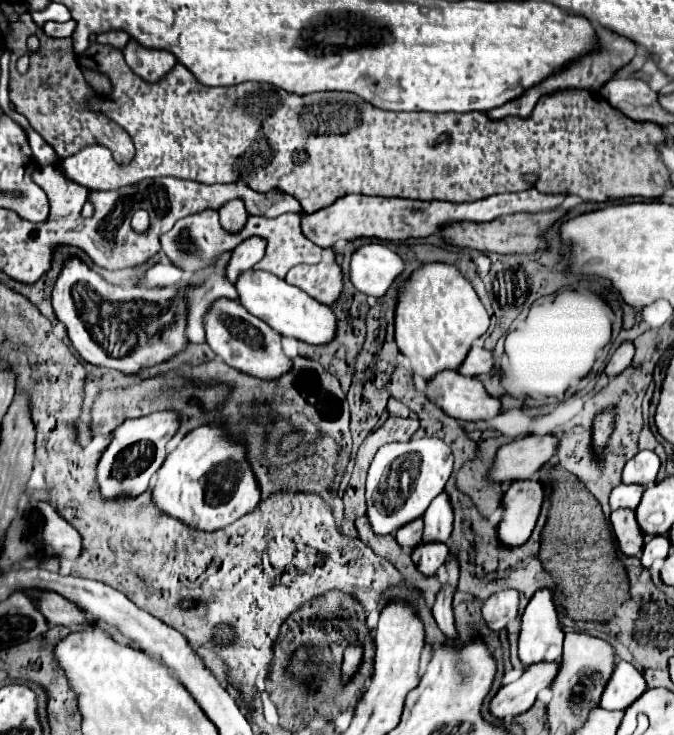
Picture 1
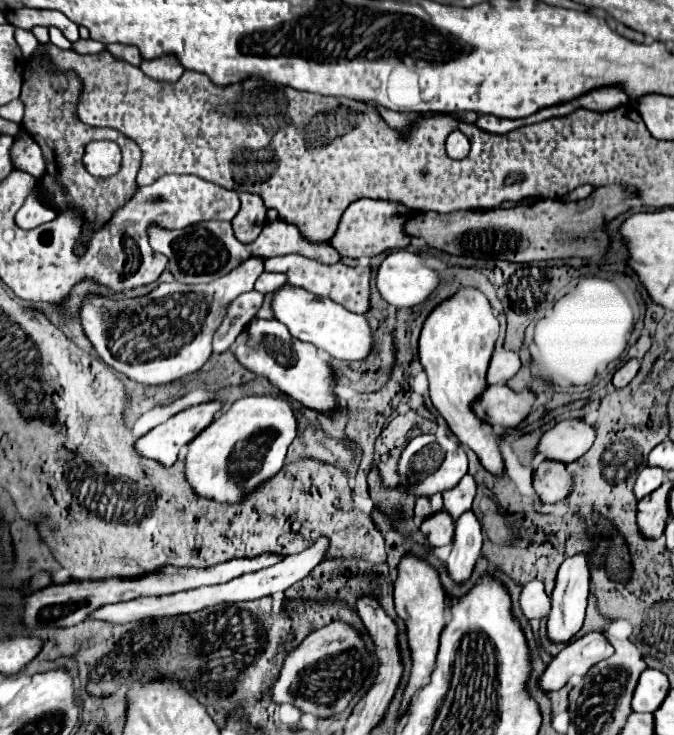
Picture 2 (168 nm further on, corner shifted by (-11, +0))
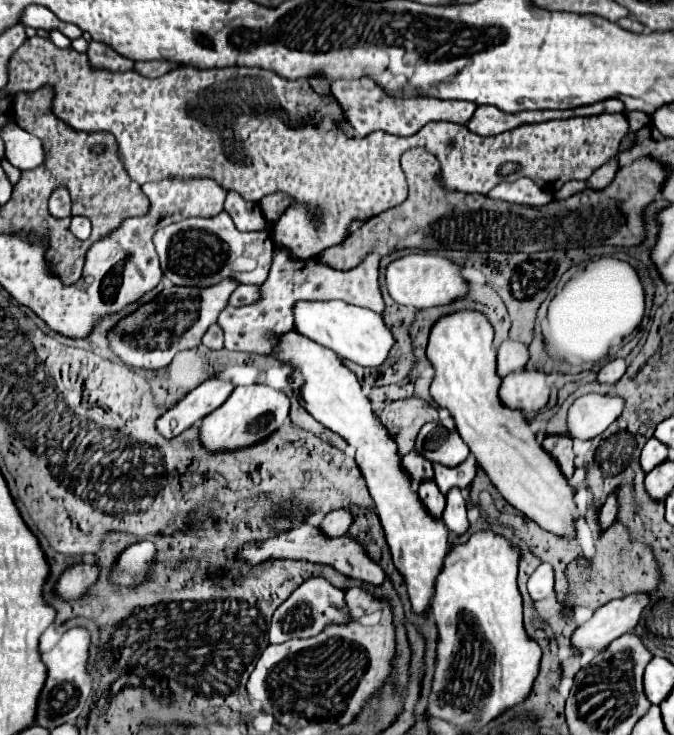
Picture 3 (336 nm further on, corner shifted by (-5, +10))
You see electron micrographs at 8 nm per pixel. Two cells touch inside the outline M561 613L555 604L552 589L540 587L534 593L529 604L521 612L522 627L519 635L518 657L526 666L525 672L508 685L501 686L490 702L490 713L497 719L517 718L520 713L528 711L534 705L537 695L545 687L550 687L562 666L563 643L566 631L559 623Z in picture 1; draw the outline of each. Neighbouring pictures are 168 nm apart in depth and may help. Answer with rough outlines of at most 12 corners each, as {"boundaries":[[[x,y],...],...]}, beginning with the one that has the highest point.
{"boundaries":[[[552,589],[521,612],[525,665],[562,658],[566,631]],[[562,660],[526,666],[490,702],[497,719],[517,718],[550,687]]]}

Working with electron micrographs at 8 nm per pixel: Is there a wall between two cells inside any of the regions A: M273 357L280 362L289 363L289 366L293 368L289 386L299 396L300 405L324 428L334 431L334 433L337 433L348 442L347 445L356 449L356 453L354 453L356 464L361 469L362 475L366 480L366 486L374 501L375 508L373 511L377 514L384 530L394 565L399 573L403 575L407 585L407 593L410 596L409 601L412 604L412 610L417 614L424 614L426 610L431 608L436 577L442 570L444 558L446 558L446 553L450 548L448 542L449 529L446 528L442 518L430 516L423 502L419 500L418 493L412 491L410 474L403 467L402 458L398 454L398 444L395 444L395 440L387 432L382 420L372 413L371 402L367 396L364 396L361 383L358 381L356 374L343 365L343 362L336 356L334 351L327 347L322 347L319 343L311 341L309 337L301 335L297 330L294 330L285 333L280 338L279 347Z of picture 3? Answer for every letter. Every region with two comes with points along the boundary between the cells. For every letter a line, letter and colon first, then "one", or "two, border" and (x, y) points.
A: one

